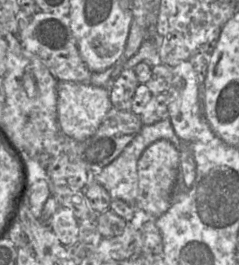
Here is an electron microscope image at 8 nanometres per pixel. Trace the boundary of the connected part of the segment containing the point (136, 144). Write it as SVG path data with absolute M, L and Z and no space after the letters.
M169 117L152 125L143 125L123 152L101 171L91 175L91 180L101 184L112 200L121 199L135 205L138 193L139 159L149 145L160 139L167 139L176 147L183 143L176 135Z

